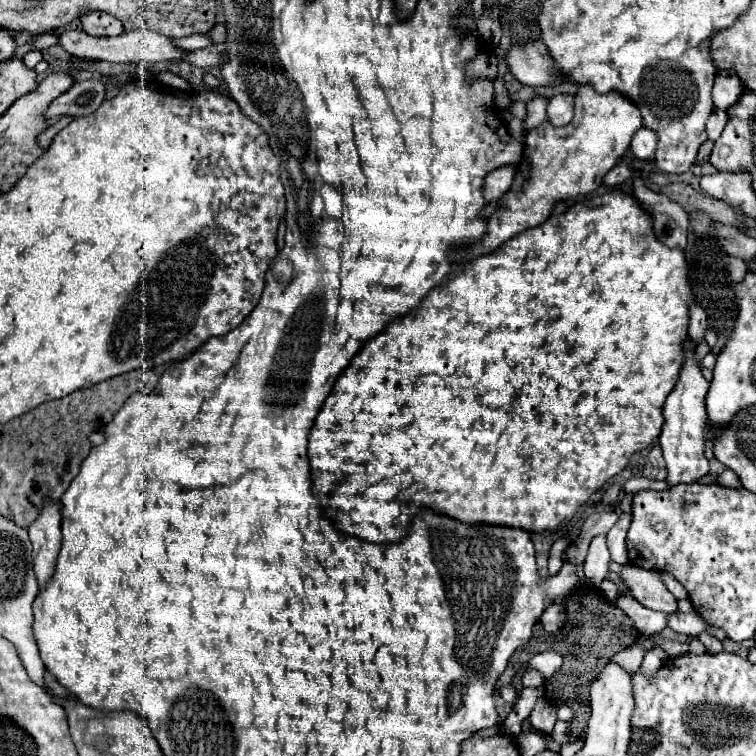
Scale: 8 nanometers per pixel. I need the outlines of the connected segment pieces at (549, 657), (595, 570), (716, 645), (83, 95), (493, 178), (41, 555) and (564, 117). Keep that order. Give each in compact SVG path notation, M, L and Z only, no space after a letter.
M544 651L532 657L532 661L528 663L528 667L538 669L544 677L550 677L552 673L556 673L562 665L562 655L558 651Z
M600 534L591 541L584 561L586 581L594 587L600 587L608 573L608 563L610 563L610 551L606 543L606 535Z
M709 630L704 631L699 639L707 648L708 653L716 654L724 651L722 642L719 641Z
M90 79L90 81L82 81L76 85L72 85L66 93L60 95L60 99L52 101L46 117L62 117L62 115L88 115L94 113L100 103L104 101L104 93L106 93L106 81L102 79Z
M508 165L508 167L494 169L492 173L486 175L484 187L482 187L484 189L486 203L492 203L492 201L500 199L510 189L510 183L514 179L514 173L516 173L516 167L514 165Z
M46 501L40 517L28 527L30 541L32 541L34 573L36 573L40 591L54 577L54 569L56 569L56 557L62 541L60 509L62 507L58 503Z
M556 95L548 101L546 117L554 127L564 127L574 117L574 99L570 95Z

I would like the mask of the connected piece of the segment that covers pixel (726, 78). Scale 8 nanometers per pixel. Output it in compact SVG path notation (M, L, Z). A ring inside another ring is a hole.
M718 71L716 81L714 81L714 89L712 89L712 99L714 105L718 109L728 109L732 107L746 91L750 91L738 77L736 73L728 73L728 71Z

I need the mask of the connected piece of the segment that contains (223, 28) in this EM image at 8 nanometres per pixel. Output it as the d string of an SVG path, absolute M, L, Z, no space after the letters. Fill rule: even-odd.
M227 23L217 24L205 35L209 38L211 45L223 43L227 36Z

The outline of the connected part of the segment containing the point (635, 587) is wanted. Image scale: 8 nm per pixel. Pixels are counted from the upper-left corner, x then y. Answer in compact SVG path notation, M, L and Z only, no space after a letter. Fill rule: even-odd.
M622 565L622 569L618 571L618 581L646 609L662 611L662 613L678 611L678 601L674 599L674 595L662 583L660 573L640 569L640 567L632 567L632 565Z

